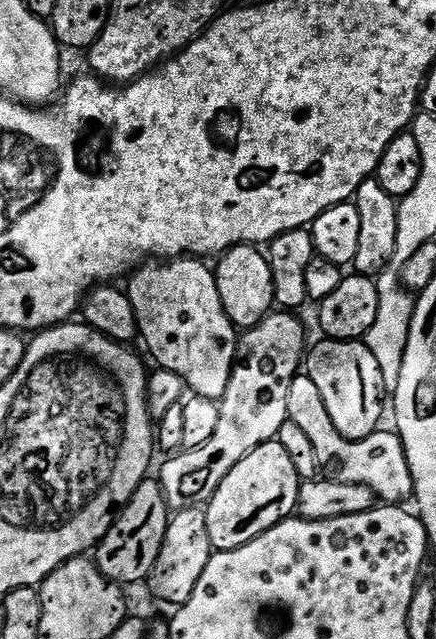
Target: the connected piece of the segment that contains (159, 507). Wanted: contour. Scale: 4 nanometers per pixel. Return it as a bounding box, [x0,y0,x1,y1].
[93,480,169,584]

